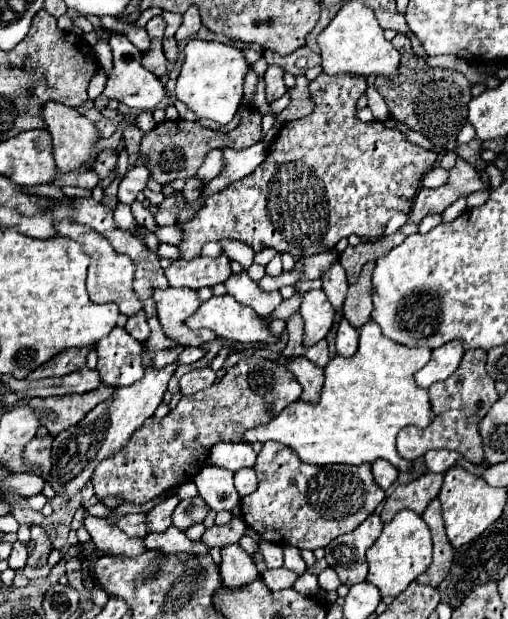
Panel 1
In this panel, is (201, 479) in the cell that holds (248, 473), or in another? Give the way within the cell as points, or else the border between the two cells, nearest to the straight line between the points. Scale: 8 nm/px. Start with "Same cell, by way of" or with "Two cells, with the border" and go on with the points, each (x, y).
Two cells, with the border (235, 473), (235, 487), (236, 490), (238, 490), (238, 494), (240, 494), (241, 497)

